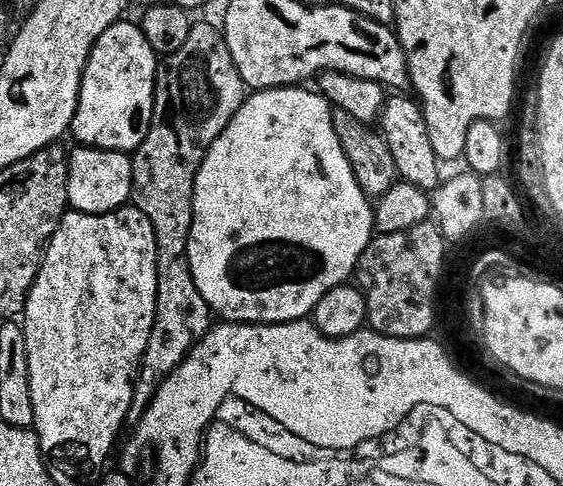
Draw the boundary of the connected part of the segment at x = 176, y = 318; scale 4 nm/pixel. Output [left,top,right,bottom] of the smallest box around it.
[130,23,249,422]

